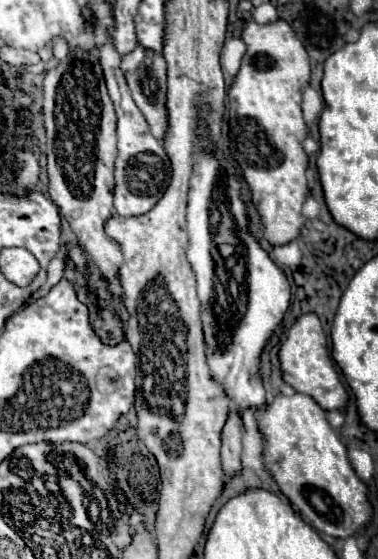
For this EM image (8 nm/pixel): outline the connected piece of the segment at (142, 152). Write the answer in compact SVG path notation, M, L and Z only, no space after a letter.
M112 36L100 48L100 62L104 70L104 80L108 86L108 94L114 102L118 116L118 160L116 160L116 188L114 188L114 208L120 216L142 216L162 198L166 188L170 186L172 168L168 154L152 134L146 118L130 96L130 88L126 84L124 72L120 70L120 54L112 42Z

